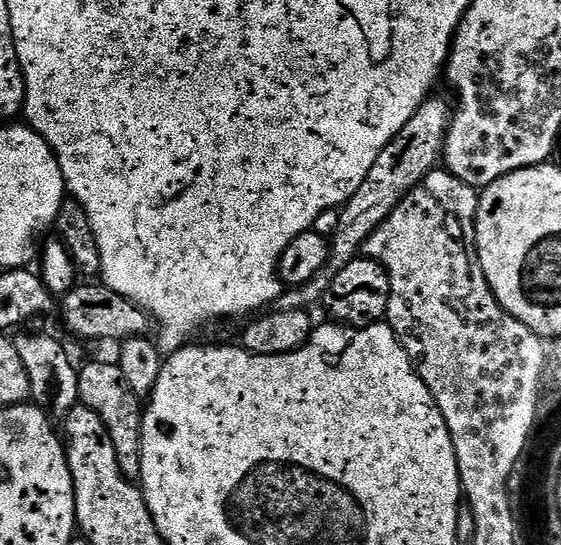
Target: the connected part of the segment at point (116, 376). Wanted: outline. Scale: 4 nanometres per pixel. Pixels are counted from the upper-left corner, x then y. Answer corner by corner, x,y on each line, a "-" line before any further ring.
114,360
91,361
84,369
78,370
79,401
88,405
105,423
109,439
113,439
113,451
117,451
117,463
129,479
138,478
141,471
141,427
143,426
143,409
141,401
135,397
122,374
122,367

